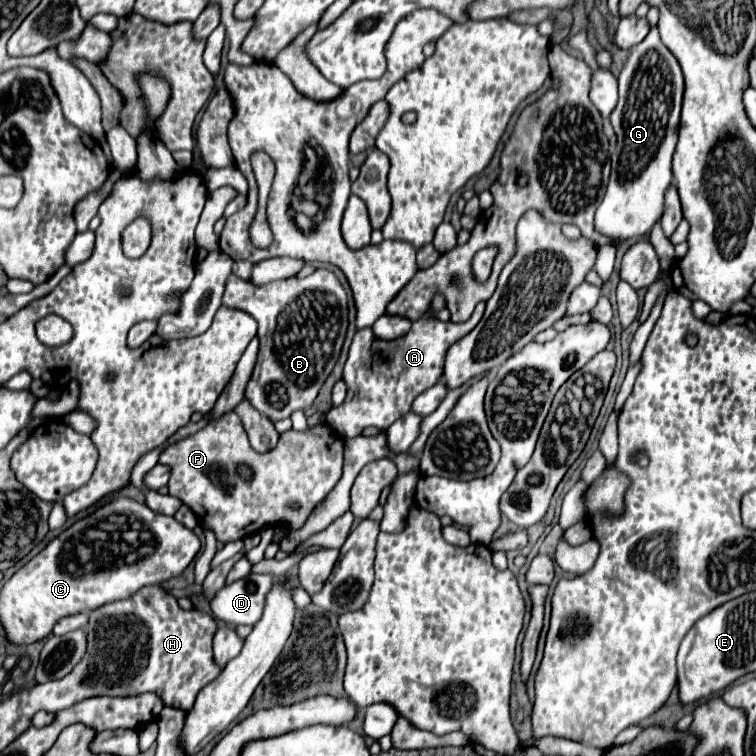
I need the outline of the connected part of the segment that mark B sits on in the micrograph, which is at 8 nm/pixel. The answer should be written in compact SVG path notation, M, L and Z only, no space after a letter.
M318 269L304 279L282 279L264 287L242 281L232 275L226 281L222 305L240 309L258 321L258 385L246 387L246 399L270 421L280 421L296 409L306 409L316 399L322 383L338 361L346 329L348 303L336 275Z

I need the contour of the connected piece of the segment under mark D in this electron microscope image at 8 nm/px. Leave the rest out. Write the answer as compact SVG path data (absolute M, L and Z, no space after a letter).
M248 575L246 579L224 585L210 603L212 615L230 625L256 625L272 585L272 575Z

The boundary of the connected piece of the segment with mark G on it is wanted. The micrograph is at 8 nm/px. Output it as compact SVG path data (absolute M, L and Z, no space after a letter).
M652 27L646 39L630 49L630 55L618 75L618 103L610 117L610 123L618 137L618 145L616 153L612 155L610 185L606 189L602 205L596 211L596 231L612 237L618 243L648 235L654 223L664 213L664 193L672 183L672 155L676 149L676 137L680 125L682 93L684 93L684 77L680 65L676 57L660 41L658 29Z

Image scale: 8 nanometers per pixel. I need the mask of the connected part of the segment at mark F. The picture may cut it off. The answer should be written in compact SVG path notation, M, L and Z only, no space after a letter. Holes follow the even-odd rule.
M230 411L208 423L196 435L166 449L158 463L170 467L170 495L194 511L202 531L212 531L216 541L228 543L258 533L268 525L284 525L290 533L302 529L312 509L324 501L336 481L340 481L344 441L340 441L340 437L334 439L328 425L318 423L302 433L290 429L280 435L272 451L256 453L250 447L240 417ZM238 465L250 467L252 477L248 481L238 475ZM292 501L300 503L298 511L290 509Z

